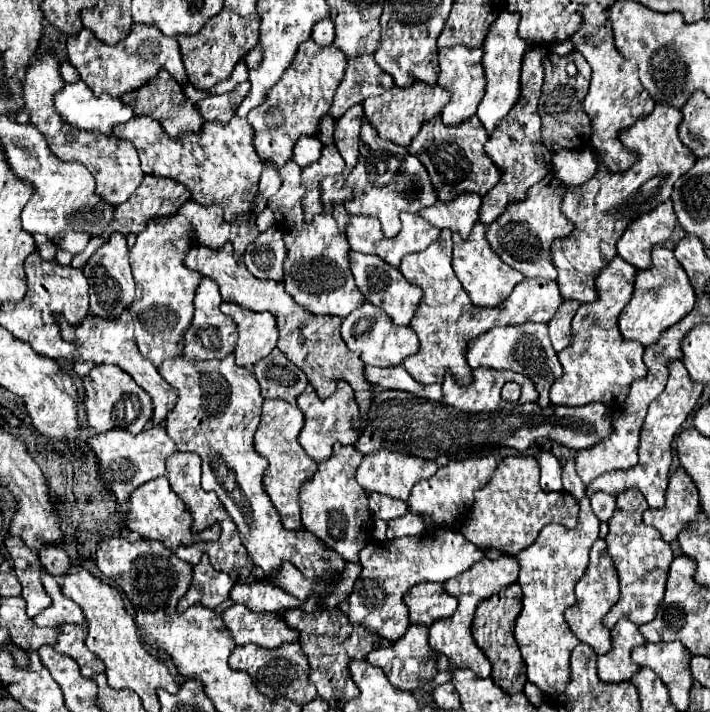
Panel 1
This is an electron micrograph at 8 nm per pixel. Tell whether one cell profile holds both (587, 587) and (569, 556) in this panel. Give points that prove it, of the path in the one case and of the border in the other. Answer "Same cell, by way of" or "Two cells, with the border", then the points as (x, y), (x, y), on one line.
Two cells, with the border (580, 642), (571, 631), (564, 614), (569, 607), (576, 603), (575, 585), (583, 577), (585, 571), (587, 571), (591, 547), (599, 539)

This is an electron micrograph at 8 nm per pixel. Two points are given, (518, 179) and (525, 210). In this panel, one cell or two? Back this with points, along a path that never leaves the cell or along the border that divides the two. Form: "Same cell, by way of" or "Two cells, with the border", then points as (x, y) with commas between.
Two cells, with the border (486, 226), (496, 221), (497, 217), (502, 215), (511, 203), (524, 201), (527, 198), (529, 189), (552, 172)

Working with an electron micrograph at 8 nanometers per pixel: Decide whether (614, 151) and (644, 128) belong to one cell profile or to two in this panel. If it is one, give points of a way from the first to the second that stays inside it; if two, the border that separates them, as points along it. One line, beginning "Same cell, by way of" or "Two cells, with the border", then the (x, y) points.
Two cells, with the border (638, 158), (634, 151), (627, 149), (622, 144), (620, 134), (639, 121), (640, 118), (646, 117), (653, 111)

